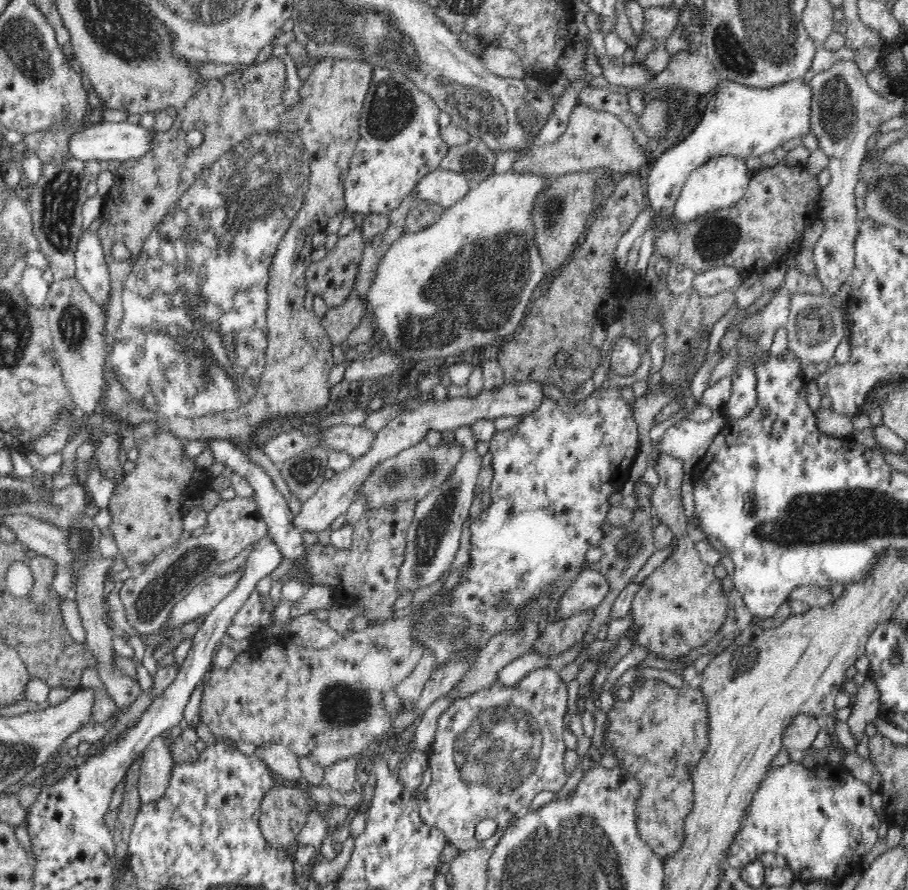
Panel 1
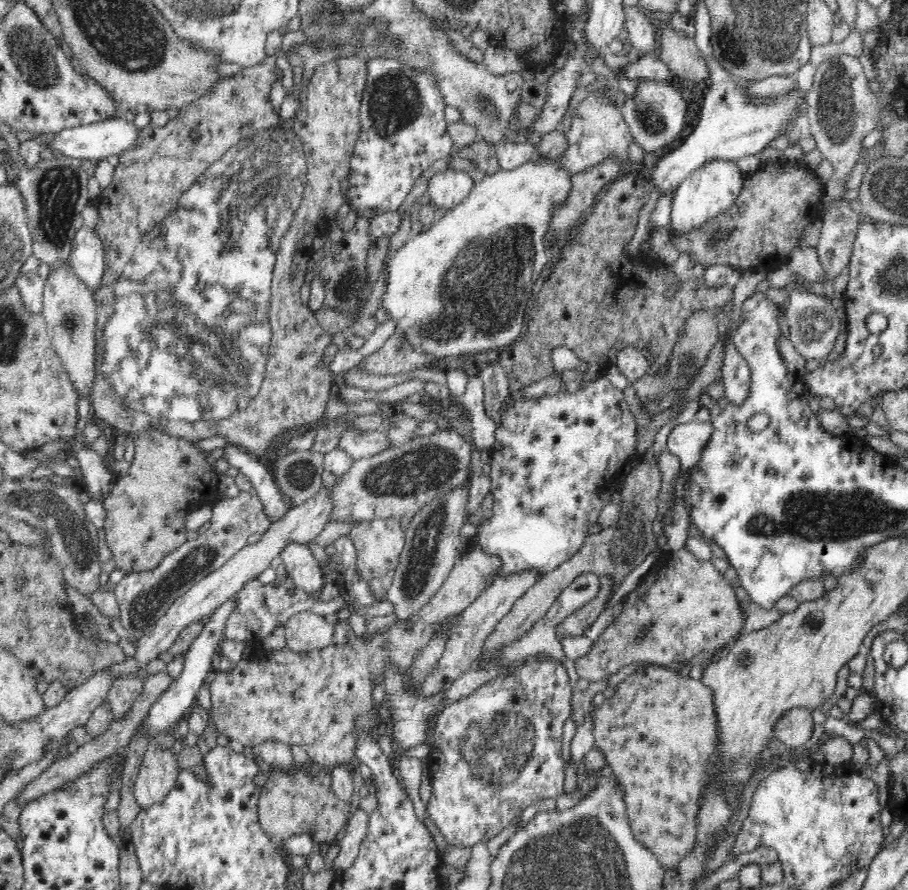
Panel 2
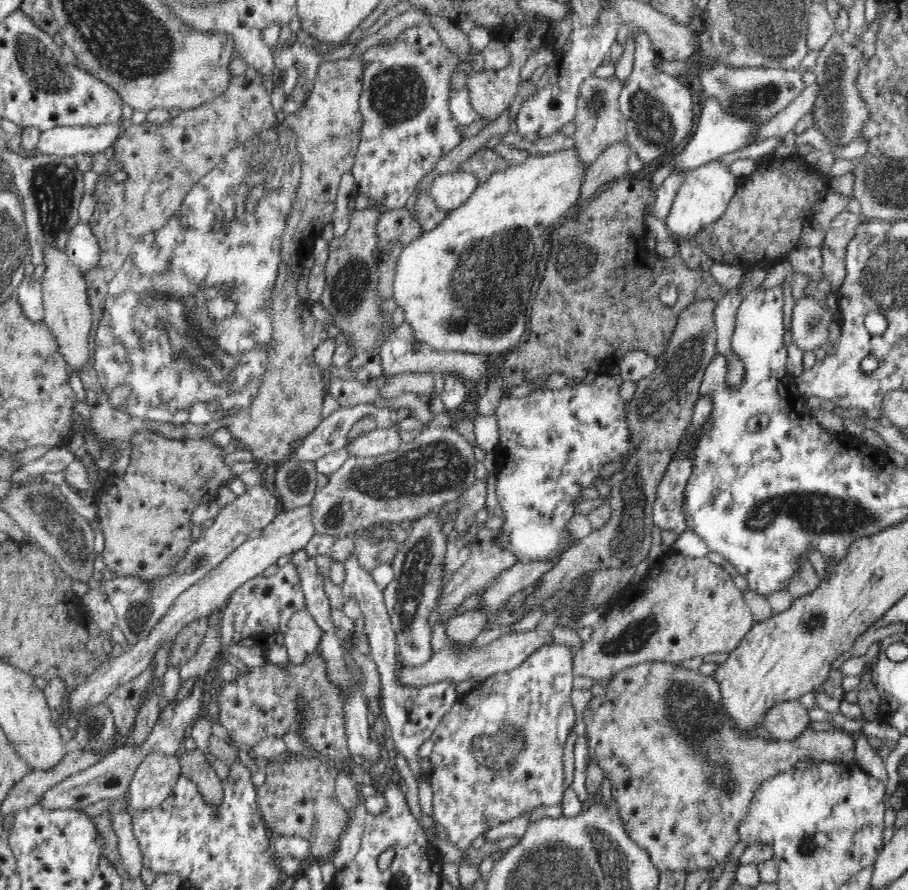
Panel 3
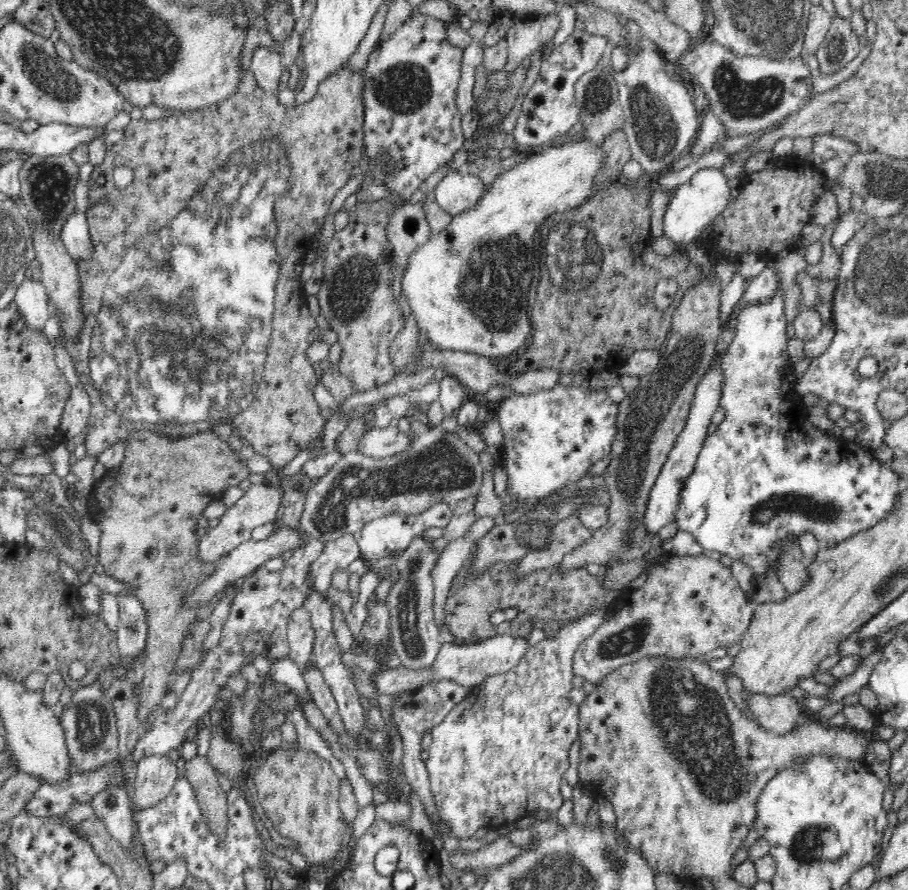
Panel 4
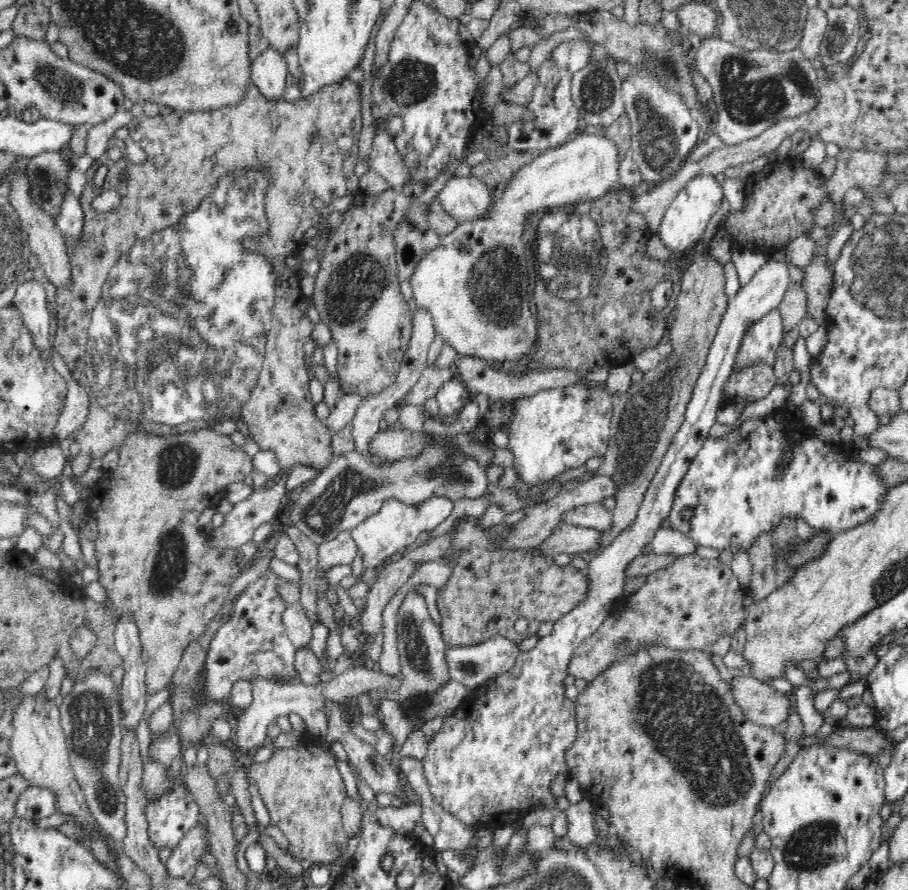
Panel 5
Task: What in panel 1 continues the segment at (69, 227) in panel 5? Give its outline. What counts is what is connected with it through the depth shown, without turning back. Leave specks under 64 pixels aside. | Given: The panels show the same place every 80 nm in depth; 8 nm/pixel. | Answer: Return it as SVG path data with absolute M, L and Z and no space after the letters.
M84 231L74 252L75 278L87 295L106 310L110 302L110 276L104 261L103 246L96 233Z

